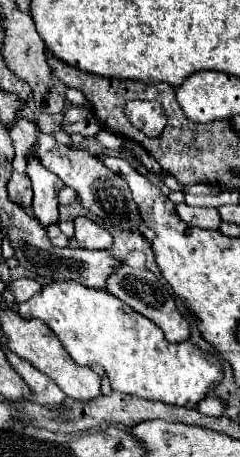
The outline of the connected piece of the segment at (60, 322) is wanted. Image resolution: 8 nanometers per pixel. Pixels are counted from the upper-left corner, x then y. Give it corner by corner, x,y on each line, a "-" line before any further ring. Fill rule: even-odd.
54,281
46,287
42,287
42,291
38,291
26,303
20,303
16,309
24,319
44,321
56,333
56,337
62,341
62,345
68,349
70,357
76,363
88,365
88,367
90,365
104,367
112,389
128,393
128,395
186,407
186,405
202,401
206,397
206,393
216,383
220,383
224,377
222,365
214,355
202,351
192,341
190,343
168,343
158,325
154,325
150,319
142,317
128,305
124,305
124,301
120,301
118,297
114,297
108,291
88,289
88,287
78,285
76,281

